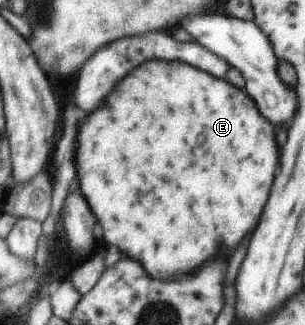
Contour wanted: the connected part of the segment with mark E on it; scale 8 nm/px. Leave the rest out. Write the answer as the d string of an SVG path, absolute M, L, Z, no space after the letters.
M148 61L140 65L130 77L124 77L120 85L116 85L114 93L104 101L96 113L88 115L80 123L80 135L78 135L78 153L76 153L76 167L80 177L80 187L98 217L98 221L104 225L106 241L110 245L120 247L130 257L140 257L146 271L156 279L170 279L178 273L190 273L196 271L202 263L212 259L218 251L230 251L240 243L240 235L246 227L250 227L256 221L256 215L260 215L262 205L268 199L268 191L276 173L278 165L278 149L274 143L274 129L272 125L256 111L250 97L246 97L240 89L236 89L232 83L224 79L216 79L214 75L196 69L182 61Z

